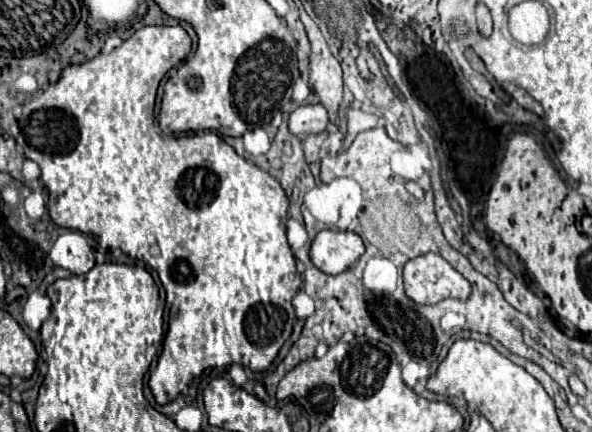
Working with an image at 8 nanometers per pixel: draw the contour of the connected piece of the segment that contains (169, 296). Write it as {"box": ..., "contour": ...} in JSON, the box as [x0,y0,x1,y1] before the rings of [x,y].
{"box":[17,25,301,405],"contour":[[[181,25],[175,26],[144,26],[131,33],[131,29],[112,30],[123,40],[123,43],[113,49],[111,53],[101,53],[91,61],[85,61],[81,65],[71,65],[63,71],[61,79],[53,85],[49,85],[39,97],[29,99],[23,105],[23,113],[19,117],[19,129],[17,145],[25,151],[25,157],[35,161],[41,167],[41,181],[45,183],[49,191],[49,215],[59,227],[77,229],[81,233],[93,235],[101,247],[119,247],[123,253],[127,253],[133,259],[139,259],[147,263],[151,269],[157,271],[160,281],[166,291],[166,303],[170,304],[169,322],[163,340],[161,355],[158,357],[157,367],[149,377],[149,389],[155,395],[155,401],[159,405],[165,405],[173,401],[189,383],[193,377],[201,375],[201,371],[209,368],[227,367],[233,363],[239,363],[243,367],[249,367],[251,371],[265,371],[273,359],[277,357],[279,349],[291,335],[291,327],[295,321],[295,309],[293,309],[293,297],[301,289],[301,277],[295,269],[295,257],[291,253],[291,247],[285,237],[285,223],[287,223],[287,209],[289,209],[289,197],[281,183],[269,175],[267,171],[259,169],[257,165],[247,163],[243,157],[235,153],[231,145],[227,145],[222,136],[216,132],[198,131],[184,133],[179,136],[173,134],[161,134],[155,131],[153,112],[159,81],[163,75],[183,61],[187,53],[191,51],[191,37]]]}

